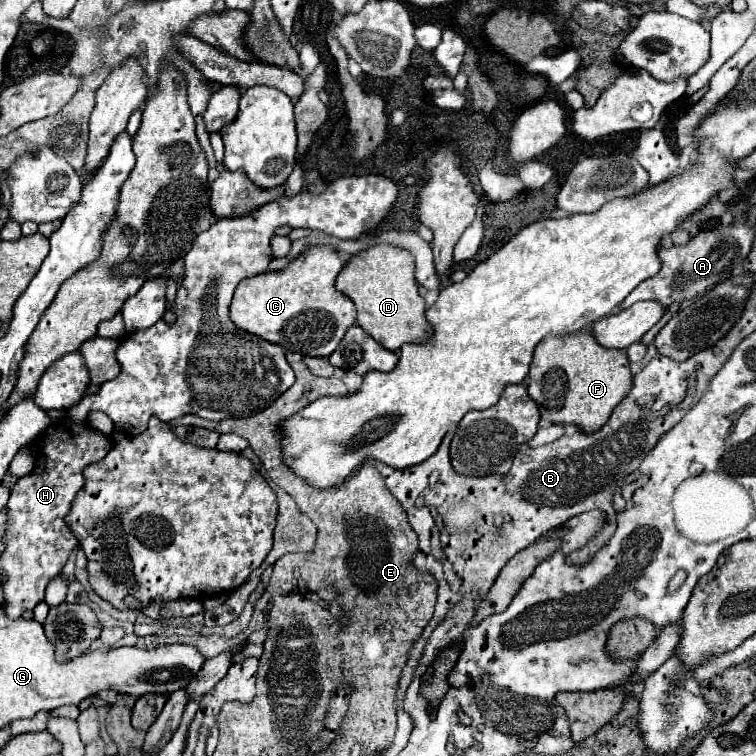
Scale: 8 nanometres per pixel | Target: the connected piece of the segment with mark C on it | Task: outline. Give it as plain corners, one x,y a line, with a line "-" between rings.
312,245
284,269
240,281
230,305
230,319
240,329
276,343
286,351
298,351
308,357
328,357
344,333
356,323
354,303
334,287
344,265
334,247

